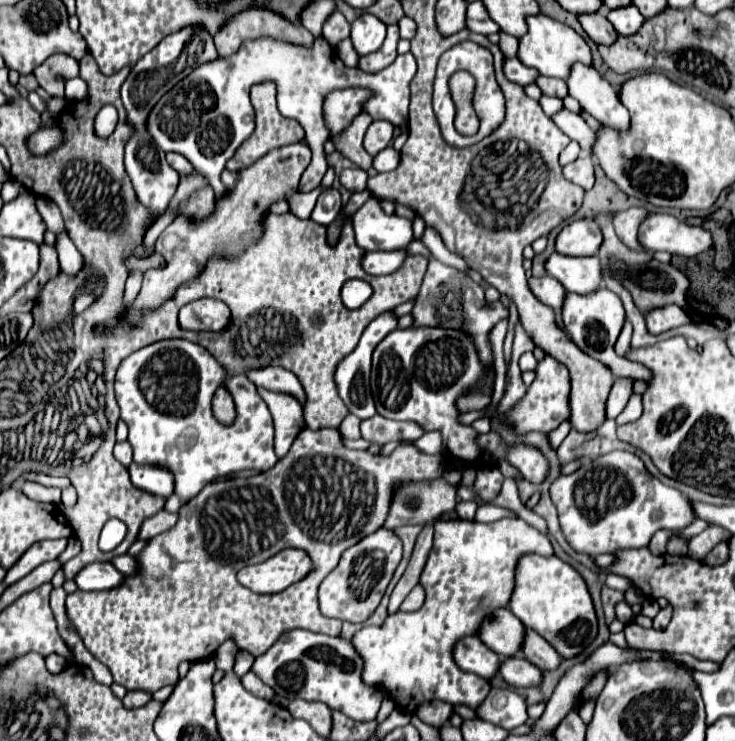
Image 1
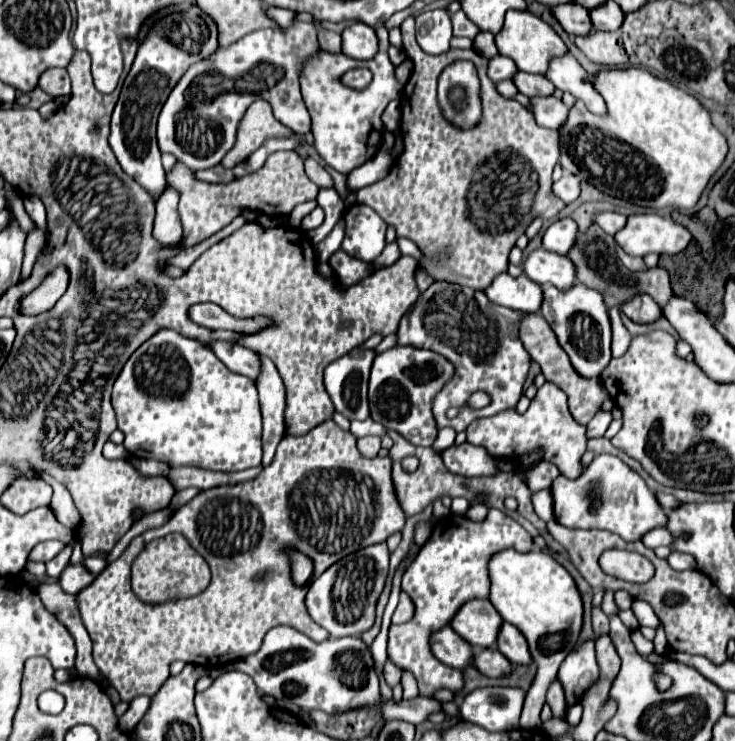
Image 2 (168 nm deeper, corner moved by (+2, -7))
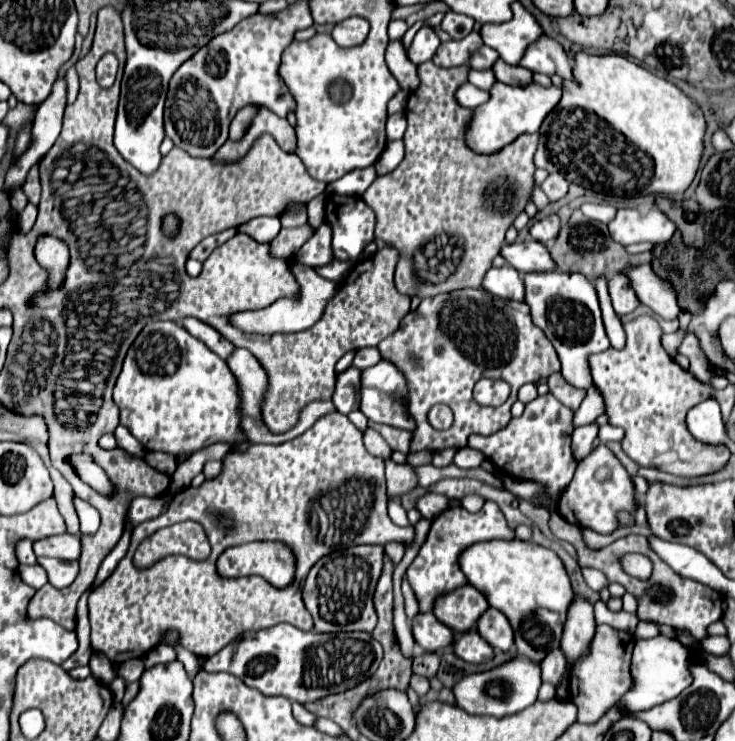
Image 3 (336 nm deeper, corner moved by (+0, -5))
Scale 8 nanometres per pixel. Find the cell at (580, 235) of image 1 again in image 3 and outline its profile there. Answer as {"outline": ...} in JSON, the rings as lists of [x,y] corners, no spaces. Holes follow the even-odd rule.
{"outline":[[[549,215],[541,221],[535,221],[529,229],[529,235],[541,243],[549,243],[549,241],[553,241],[553,237],[557,237],[557,229],[559,229],[559,217]]]}

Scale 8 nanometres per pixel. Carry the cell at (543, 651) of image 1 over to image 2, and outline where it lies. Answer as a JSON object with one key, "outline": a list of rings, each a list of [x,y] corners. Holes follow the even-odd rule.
{"outline":[[[503,623],[501,631],[499,631],[499,643],[497,649],[515,665],[529,665],[531,653],[529,653],[529,645],[527,639],[521,635],[521,631],[511,625],[511,623]]]}

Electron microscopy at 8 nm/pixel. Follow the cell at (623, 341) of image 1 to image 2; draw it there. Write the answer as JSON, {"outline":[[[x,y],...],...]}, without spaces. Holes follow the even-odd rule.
{"outline":[[[609,309],[609,315],[611,315],[611,327],[613,327],[613,345],[611,345],[613,357],[621,357],[631,343],[631,335],[619,317],[619,309]]]}

